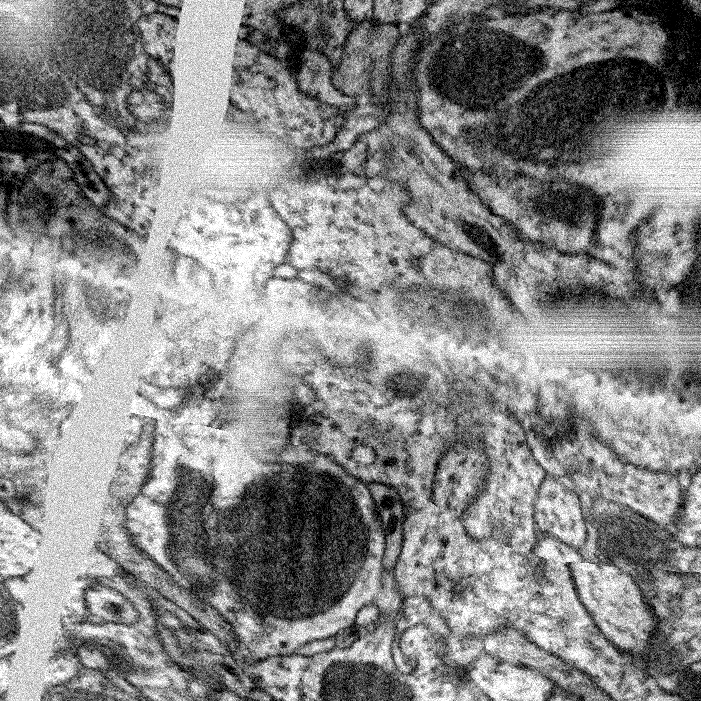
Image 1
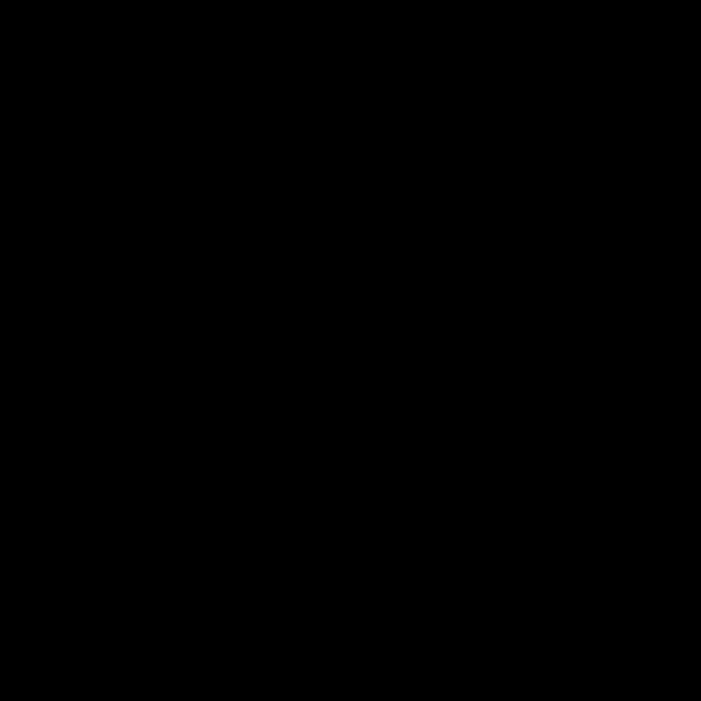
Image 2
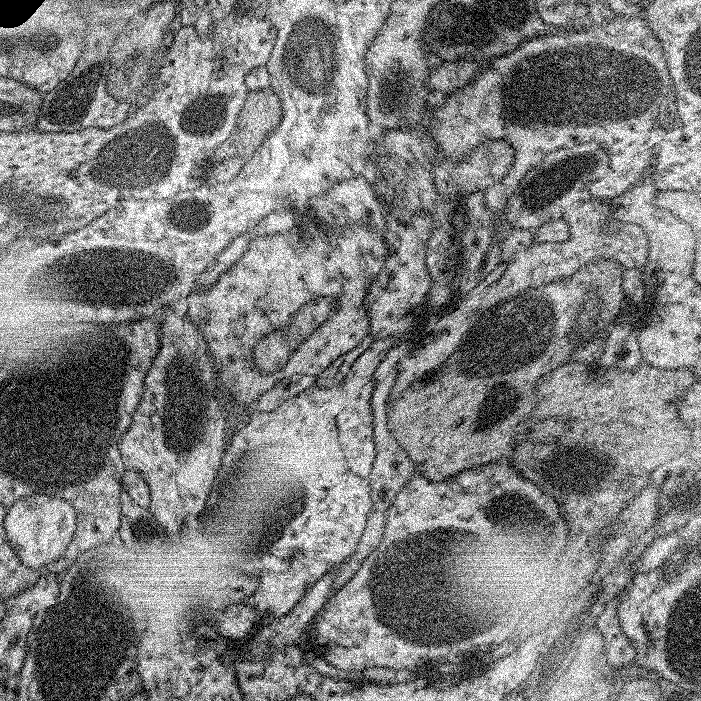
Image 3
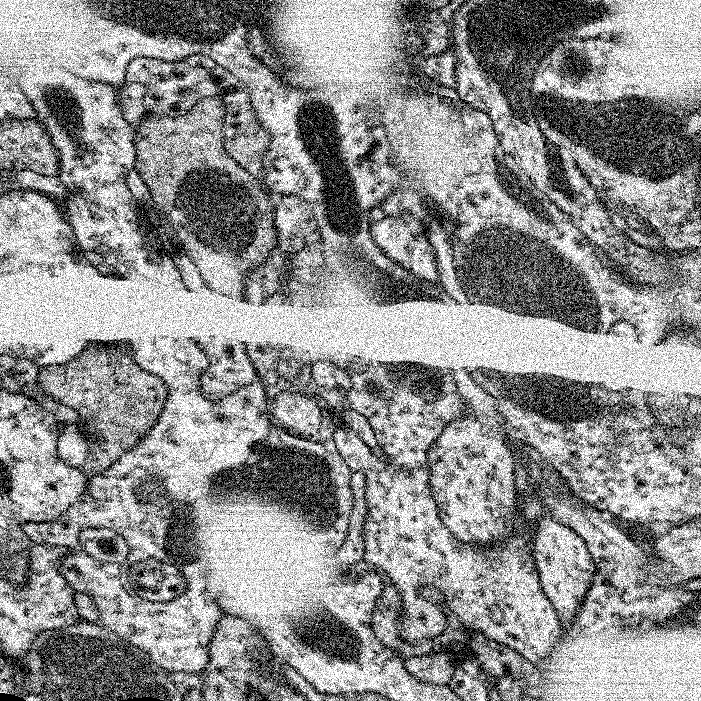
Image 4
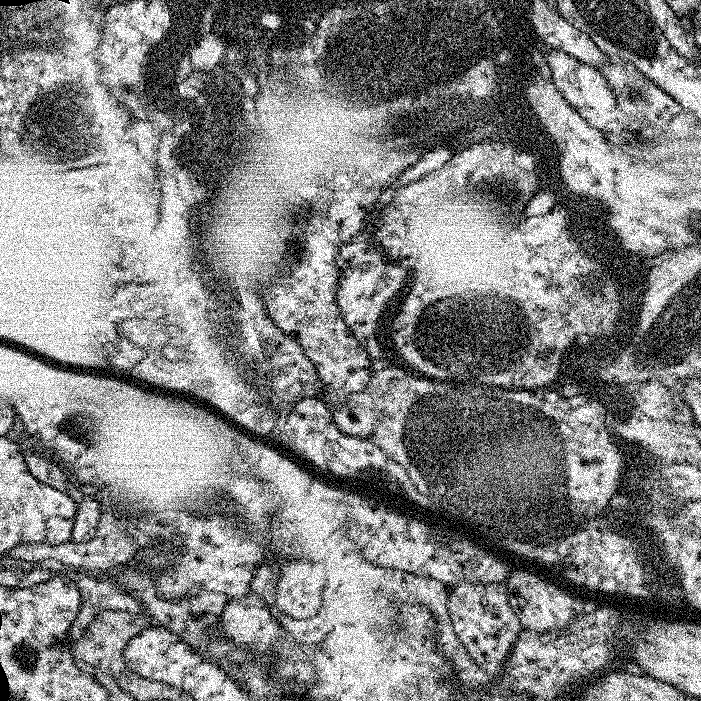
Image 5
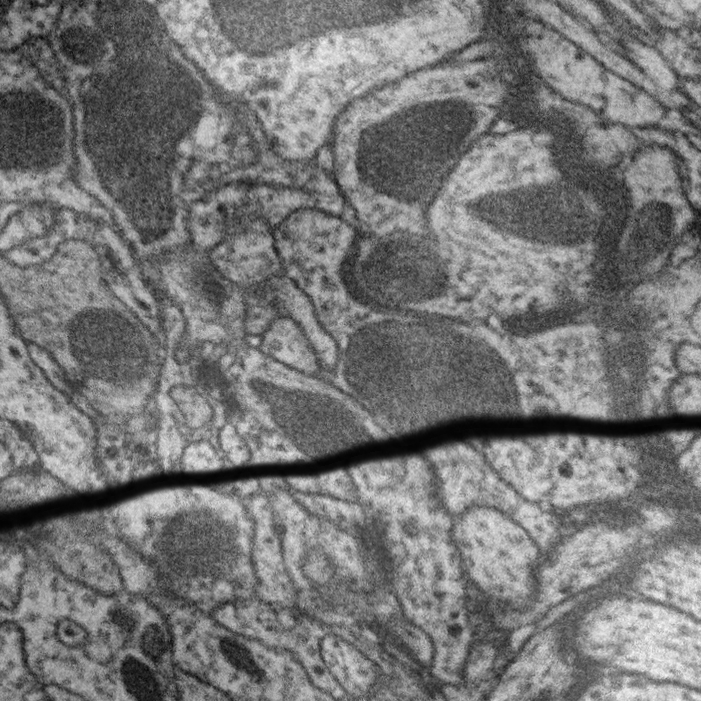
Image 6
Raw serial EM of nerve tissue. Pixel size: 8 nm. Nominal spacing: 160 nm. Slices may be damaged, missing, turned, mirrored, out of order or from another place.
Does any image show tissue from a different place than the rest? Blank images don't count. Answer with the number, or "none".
none

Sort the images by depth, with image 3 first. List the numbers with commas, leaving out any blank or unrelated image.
3, 1, 4, 6, 5

